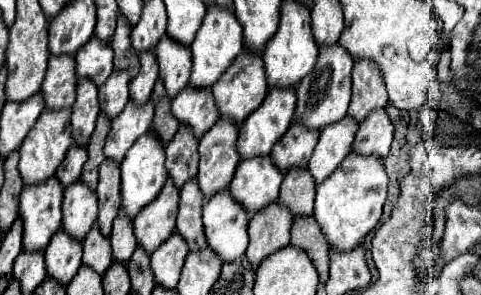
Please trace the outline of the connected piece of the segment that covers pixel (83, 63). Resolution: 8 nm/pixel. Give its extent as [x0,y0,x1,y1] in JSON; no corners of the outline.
[76,35,114,85]

